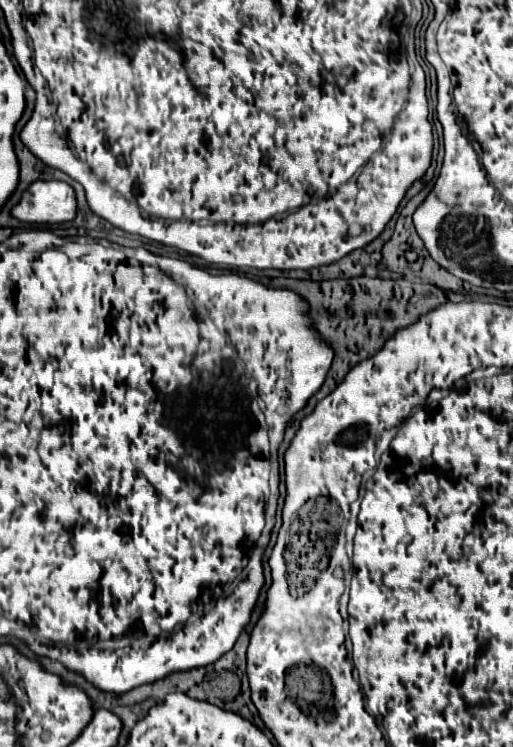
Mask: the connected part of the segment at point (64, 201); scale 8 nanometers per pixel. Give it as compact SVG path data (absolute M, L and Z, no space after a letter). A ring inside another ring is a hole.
M34 181L10 215L24 223L62 223L76 217L74 189L62 181Z

